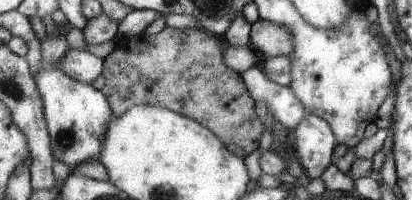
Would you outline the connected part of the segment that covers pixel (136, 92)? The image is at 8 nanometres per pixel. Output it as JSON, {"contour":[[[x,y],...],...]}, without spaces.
{"contour":[[[166,26],[161,33],[139,33],[116,42],[113,53],[103,59],[103,72],[91,84],[101,91],[110,103],[113,115],[122,115],[135,105],[155,105],[197,120],[217,136],[231,150],[248,156],[259,147],[259,137],[263,133],[263,123],[253,111],[253,99],[247,92],[241,74],[232,71],[221,59],[221,43],[215,35],[200,27],[174,29]]]}

